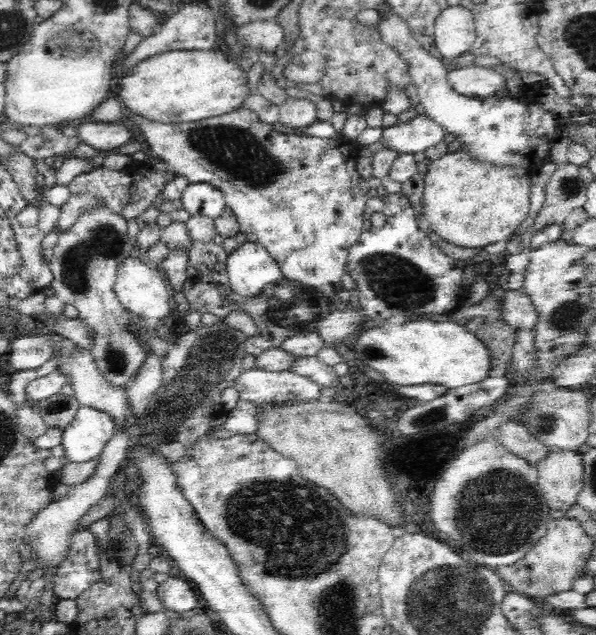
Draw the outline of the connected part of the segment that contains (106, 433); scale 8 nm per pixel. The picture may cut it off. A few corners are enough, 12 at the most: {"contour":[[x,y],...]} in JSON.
{"contour":[[81,406],[63,428],[65,462],[100,456],[116,434],[112,417]]}

